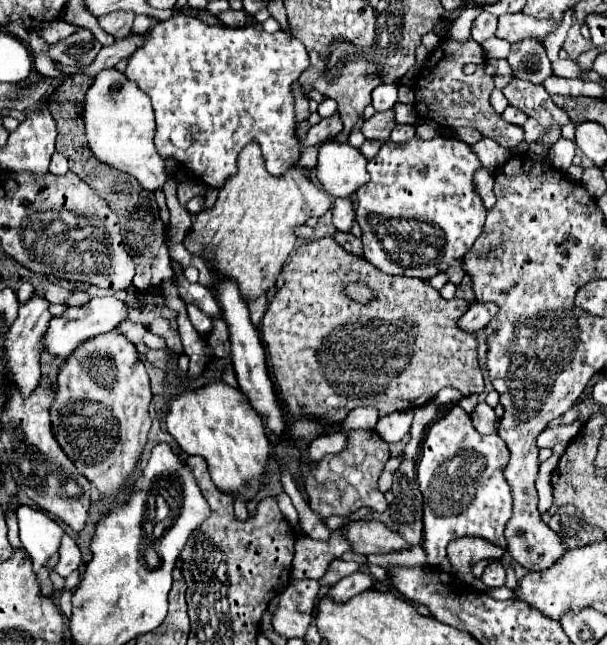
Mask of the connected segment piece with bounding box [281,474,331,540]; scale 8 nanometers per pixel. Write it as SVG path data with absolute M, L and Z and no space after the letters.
M283 474L281 482L283 482L283 488L285 488L285 492L289 494L293 506L295 506L297 512L299 512L299 524L301 524L303 532L305 532L309 538L329 540L331 532L327 530L327 526L323 524L323 520L321 520L321 518L309 508L309 504L303 500L303 496L301 496L301 492L295 488L291 476L289 476L289 474Z

